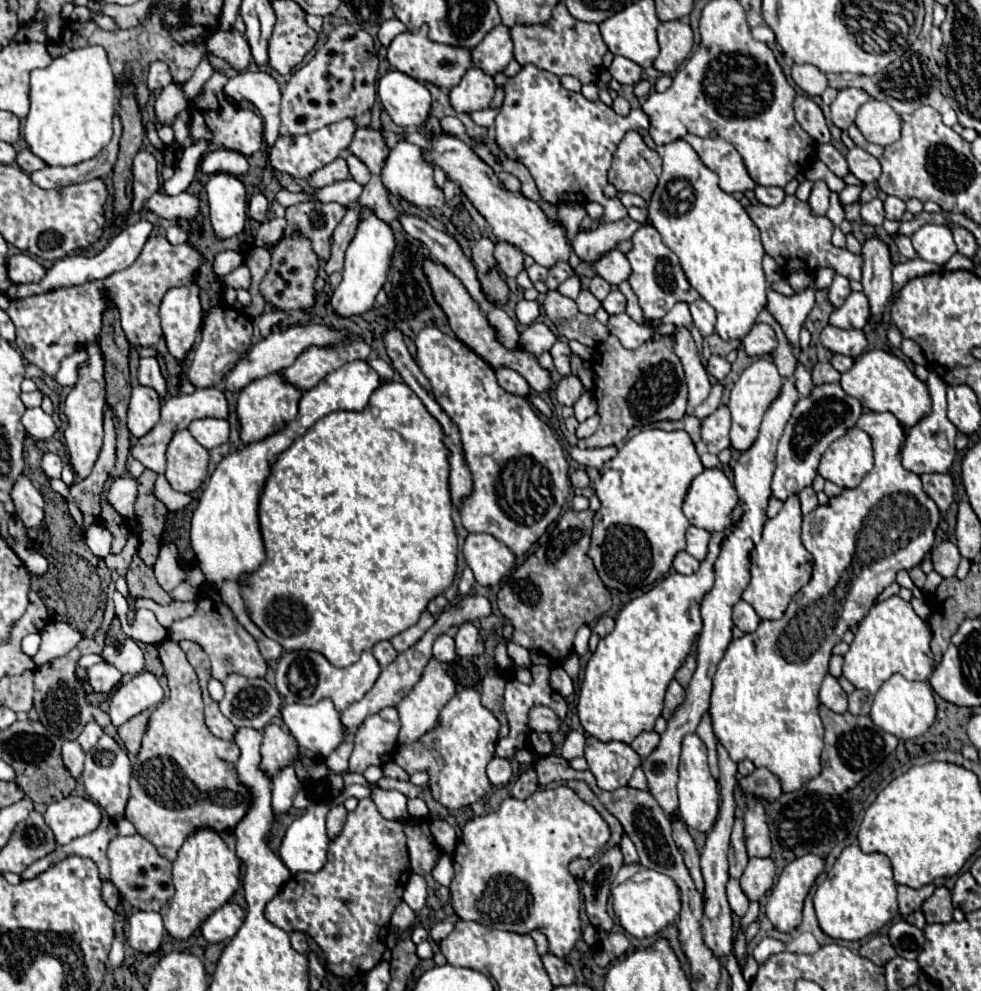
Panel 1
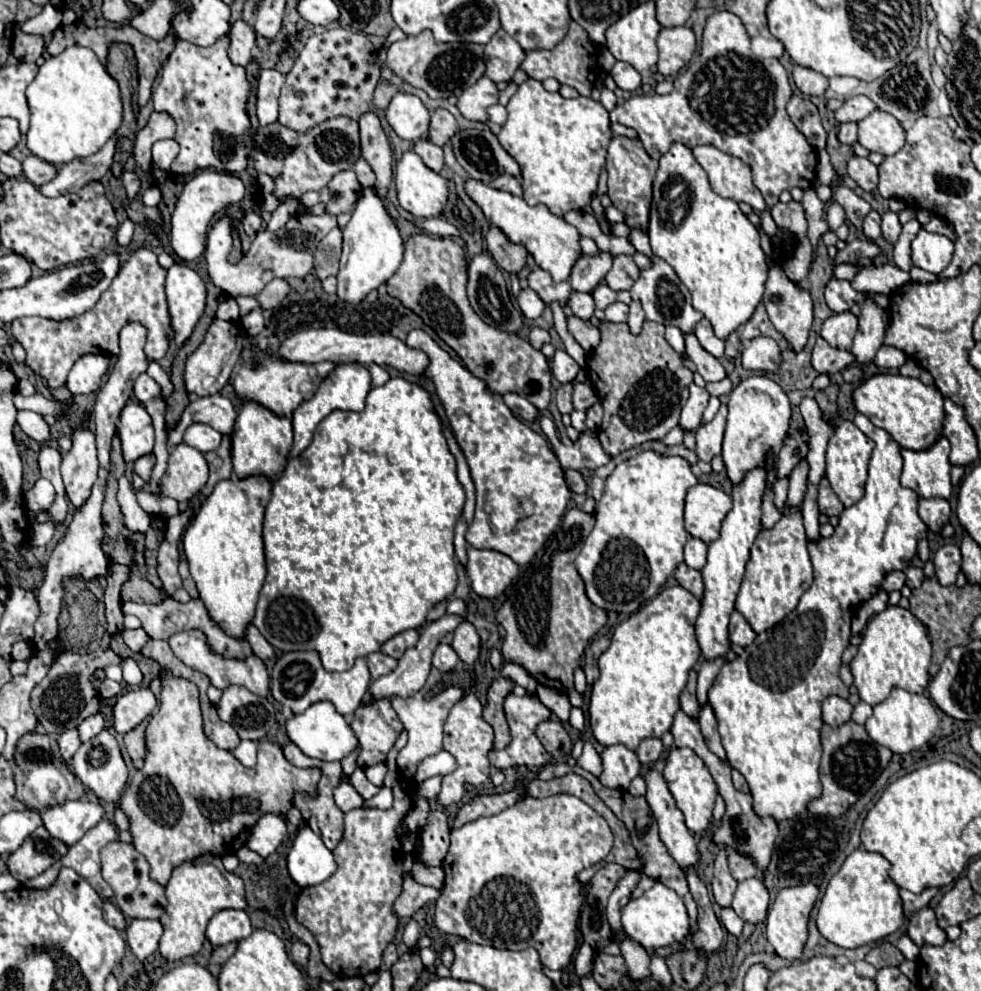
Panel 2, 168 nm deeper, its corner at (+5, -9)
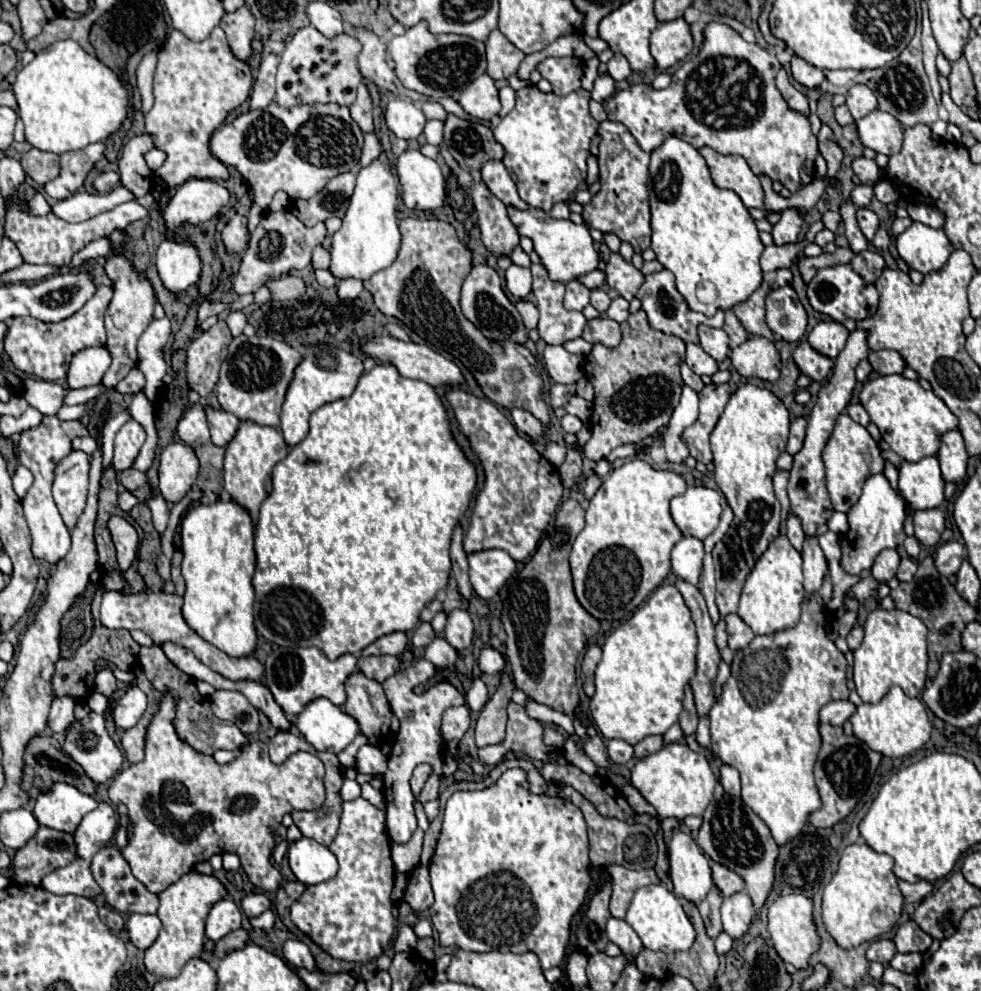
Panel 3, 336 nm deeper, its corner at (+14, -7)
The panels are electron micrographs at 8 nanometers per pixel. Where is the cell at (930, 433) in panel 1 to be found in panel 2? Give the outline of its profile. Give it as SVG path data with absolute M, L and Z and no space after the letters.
M940 437L928 451L910 451L902 449L904 469L902 469L902 487L916 491L924 499L950 499L950 443L946 437Z

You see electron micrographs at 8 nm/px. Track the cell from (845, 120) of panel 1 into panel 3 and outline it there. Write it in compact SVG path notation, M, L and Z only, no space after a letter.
M853 85L847 93L847 101L845 105L849 107L851 115L857 119L865 117L867 113L871 113L873 109L877 109L877 99L873 97L871 89L865 87L865 85Z

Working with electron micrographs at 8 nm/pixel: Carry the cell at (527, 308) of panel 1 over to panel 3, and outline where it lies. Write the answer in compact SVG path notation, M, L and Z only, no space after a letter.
M511 265L505 271L505 279L507 279L507 289L515 299L527 299L531 295L531 271Z

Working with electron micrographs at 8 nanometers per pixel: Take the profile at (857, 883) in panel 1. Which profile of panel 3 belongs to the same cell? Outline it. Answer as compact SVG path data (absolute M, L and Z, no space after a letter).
M867 843L849 845L839 861L839 867L833 879L823 889L821 917L827 933L843 949L857 947L865 941L879 939L883 933L889 933L903 907L903 895L897 887L897 877L893 875L893 859L889 855L873 851Z

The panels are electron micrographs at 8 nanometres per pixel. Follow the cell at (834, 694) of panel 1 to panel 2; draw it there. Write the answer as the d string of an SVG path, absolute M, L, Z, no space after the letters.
M836 695L824 699L824 703L822 703L824 723L828 723L832 727L838 727L842 723L848 723L852 719L852 711L854 711L854 707L846 699L836 697Z

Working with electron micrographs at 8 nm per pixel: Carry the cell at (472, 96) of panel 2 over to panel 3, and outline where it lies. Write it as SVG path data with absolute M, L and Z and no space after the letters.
M483 73L481 77L477 77L459 97L459 105L473 117L479 121L489 121L491 117L495 117L501 109L499 97L497 97L497 87L493 85L493 79Z

